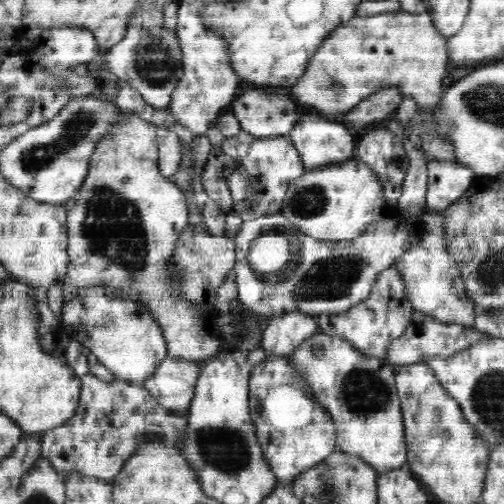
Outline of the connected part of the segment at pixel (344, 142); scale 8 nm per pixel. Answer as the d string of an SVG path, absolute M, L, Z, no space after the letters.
M306 115L300 118L288 135L299 152L305 171L336 165L354 158L356 134L342 122L330 122L330 120L320 120L316 116Z

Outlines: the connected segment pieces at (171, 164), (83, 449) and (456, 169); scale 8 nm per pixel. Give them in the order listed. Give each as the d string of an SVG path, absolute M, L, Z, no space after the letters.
M159 126L157 127L157 141L160 174L168 180L173 180L174 174L180 168L180 160L182 160L180 137L168 127Z
M84 374L74 416L62 428L41 435L40 457L50 461L62 477L76 473L80 477L94 477L111 483L142 444L166 441L181 450L188 429L189 414L166 410L142 384L118 379L106 382L92 374Z
M428 160L427 212L440 213L454 204L476 178L475 172L466 165L448 160Z

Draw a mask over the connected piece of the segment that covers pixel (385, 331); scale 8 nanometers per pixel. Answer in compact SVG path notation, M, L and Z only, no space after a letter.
M392 266L378 275L366 300L346 312L317 316L317 322L320 332L351 342L365 356L388 362L387 346L407 330L413 312L412 305L406 301L404 295L403 280L399 278L397 268Z

